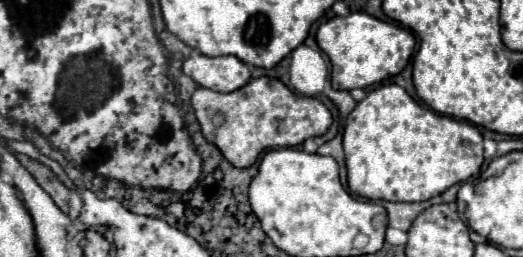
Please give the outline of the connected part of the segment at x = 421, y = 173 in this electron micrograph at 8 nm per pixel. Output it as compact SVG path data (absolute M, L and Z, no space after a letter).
M382 84L368 92L350 112L344 128L344 154L348 170L348 188L368 200L390 200L390 202L420 202L430 200L450 186L468 180L480 172L484 162L482 134L476 126L464 120L442 116L408 96L398 84Z

